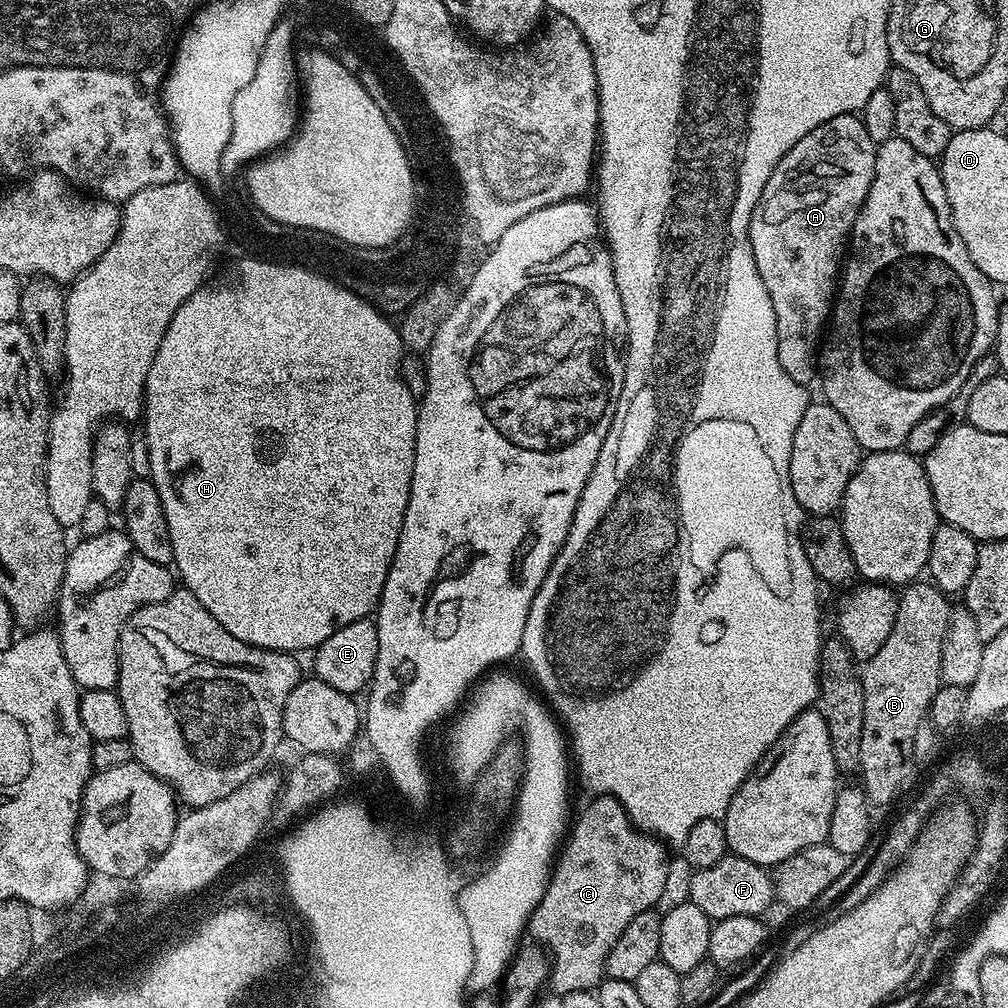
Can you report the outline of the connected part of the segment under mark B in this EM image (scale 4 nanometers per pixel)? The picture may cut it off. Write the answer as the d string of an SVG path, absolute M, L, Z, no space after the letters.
M913 582L899 593L890 638L886 638L886 642L878 646L878 654L862 664L860 682L865 692L865 724L861 738L859 775L864 776L862 787L873 805L894 803L915 782L918 767L914 760L914 736L918 734L919 724L927 717L934 694L938 694L942 687L942 650L954 608L953 605L948 605L949 597L935 584L920 583Z

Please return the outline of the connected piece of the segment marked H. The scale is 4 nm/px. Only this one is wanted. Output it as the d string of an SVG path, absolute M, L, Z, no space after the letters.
M240 264L240 272L231 272L231 273L230 273L230 275L228 275L228 276L224 276L224 280L220 280L220 288L213 288L213 287L212 287L212 285L210 285L210 283L209 283L209 282L208 282L208 283L205 283L205 285L204 285L204 287L202 287L202 288L200 288L200 289L199 289L199 290L198 290L198 291L197 291L197 292L195 292L195 293L194 293L194 294L193 294L193 296L191 296L191 297L190 297L190 298L186 298L186 302L182 302L182 306L181 306L181 307L180 307L180 309L179 309L179 310L178 310L178 314L174 314L174 318L173 318L173 319L172 319L172 321L171 321L171 322L170 322L170 326L169 326L169 327L168 327L168 329L167 329L167 330L166 330L166 334L165 334L165 335L164 335L164 337L163 337L163 338L162 338L162 342L161 342L161 343L160 343L160 345L159 345L159 346L158 346L158 350L157 350L157 351L156 351L156 357L155 357L155 358L154 358L154 362L153 362L153 363L152 363L152 365L151 365L151 366L150 366L150 370L149 370L149 371L148 371L148 377L147 377L147 378L146 378L146 386L145 386L145 387L144 387L144 411L143 411L143 413L142 413L142 421L143 421L143 420L144 420L144 440L145 440L145 442L146 442L146 443L148 443L148 468L149 468L149 470L150 470L150 471L152 471L152 473L150 473L150 479L151 479L151 482L152 482L152 484L153 484L153 486L154 486L154 487L156 487L156 489L157 489L157 490L158 490L158 498L162 498L162 510L163 510L163 511L164 511L164 513L165 513L165 514L166 514L166 526L167 526L167 527L168 527L168 529L169 529L169 530L170 530L170 542L171 542L171 543L172 543L172 564L173 564L173 565L174 565L174 568L175 568L175 571L176 571L176 572L177 572L177 573L178 573L178 576L179 576L179 572L178 572L178 571L180 571L180 576L181 576L181 578L182 578L182 579L184 579L184 580L181 580L181 581L182 581L182 584L183 584L183 587L185 587L185 588L187 588L187 589L188 589L188 591L190 591L190 592L192 592L192 593L193 593L193 594L194 594L194 598L198 598L198 602L202 602L202 606L206 606L206 610L210 610L210 614L214 614L214 618L218 618L218 622L222 622L222 626L226 626L226 630L227 630L227 631L228 631L228 632L229 632L229 633L230 633L230 634L234 634L234 638L238 638L238 639L239 639L239 640L241 640L241 641L242 641L242 642L246 642L246 643L247 643L247 644L249 644L249 645L250 645L250 646L258 646L258 647L259 647L259 648L265 648L265 649L266 649L266 650L274 650L274 651L275 651L275 652L290 652L290 653L293 653L293 654L301 654L301 653L300 653L300 652L304 652L304 651L306 651L306 650L307 650L307 648L308 648L308 651L309 651L309 650L314 650L314 649L316 649L316 648L317 648L317 646L319 646L319 644L321 644L321 643L322 643L322 642L326 642L326 638L330 638L330 634L334 634L334 630L342 630L342 626L350 626L350 622L358 622L358 621L359 621L359 620L362 620L362 619L365 619L365 618L368 618L368 617L371 617L371 616L372 616L372 615L373 615L373 613L375 613L375 611L376 611L376 609L377 609L377 607L378 607L378 605L379 605L379 603L380 603L380 595L381 595L381 594L382 594L382 590L383 590L383 589L384 589L384 583L385 583L385 582L386 582L386 578L387 578L387 577L388 577L388 571L389 571L389 570L390 570L390 566L391 566L391 565L392 565L392 559L393 559L393 558L394 558L394 554L395 554L395 553L396 553L396 551L397 551L397 550L398 550L398 538L399 538L399 537L400 537L400 535L401 535L401 534L402 534L402 526L403 526L403 525L404 525L404 519L405 519L405 518L406 518L406 510L407 510L407 509L408 509L408 503L409 503L409 502L410 502L410 486L411 486L411 485L412 485L412 475L413 475L413 474L414 474L414 454L415 454L415 453L416 453L416 413L417 413L417 411L418 411L418 402L417 402L417 401L416 401L416 399L414 399L414 398L413 398L413 397L412 397L412 395L411 395L411 394L410 394L410 390L409 390L409 389L408 389L408 387L407 387L407 386L406 386L406 382L405 382L405 381L404 381L404 379L403 379L403 378L402 378L402 374L401 374L401 373L400 373L400 362L401 362L401 359L402 359L402 345L401 345L401 340L400 340L400 335L399 335L399 333L398 333L398 332L397 332L397 325L396 325L396 324L395 324L395 323L393 323L393 321L392 321L392 320L391 320L391 319L389 319L389 317L386 317L386 316L383 316L383 315L382 315L382 314L378 314L378 313L377 313L377 312L368 312L368 308L364 308L364 304L360 304L360 300L352 300L352 296L348 296L348 292L340 292L340 288L332 288L332 284L324 284L324 280L316 280L316 276L307 276L307 274L306 274L306 273L304 273L304 272L292 272L292 268L268 268L268 264Z

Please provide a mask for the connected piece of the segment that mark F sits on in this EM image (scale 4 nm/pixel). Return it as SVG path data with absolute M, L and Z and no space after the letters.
M729 854L714 866L693 871L689 896L689 901L713 921L738 916L762 916L774 902L775 885L763 865Z

